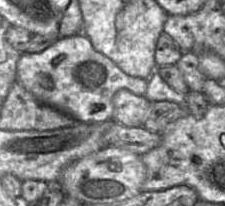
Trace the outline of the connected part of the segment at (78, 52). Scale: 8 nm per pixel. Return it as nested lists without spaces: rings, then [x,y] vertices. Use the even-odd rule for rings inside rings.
[[[83,33],[60,38],[40,53],[22,53],[17,63],[16,81],[40,102],[66,113],[78,122],[99,123],[111,120],[112,98],[120,89],[142,96],[148,80],[129,76],[112,60],[95,50]]]

